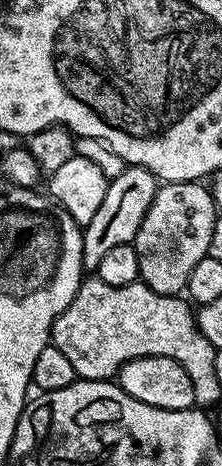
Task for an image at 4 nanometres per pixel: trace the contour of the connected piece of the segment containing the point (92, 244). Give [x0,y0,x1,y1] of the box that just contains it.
[83,166,157,270]

